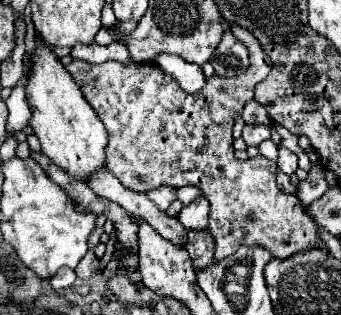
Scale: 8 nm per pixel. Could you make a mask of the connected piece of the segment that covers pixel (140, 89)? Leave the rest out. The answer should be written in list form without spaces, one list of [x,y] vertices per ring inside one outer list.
[[[241,26],[230,29],[249,50],[249,68],[232,78],[211,76],[205,88],[195,94],[187,94],[179,88],[177,80],[155,64],[123,64],[115,60],[89,64],[73,60],[65,68],[103,120],[109,132],[107,168],[125,188],[145,194],[159,186],[197,186],[201,196],[209,200],[211,220],[207,230],[215,240],[215,262],[231,256],[239,246],[261,246],[281,260],[311,246],[325,250],[317,236],[317,226],[305,214],[299,200],[277,188],[275,160],[267,160],[265,156],[237,160],[233,154],[231,128],[235,118],[255,98],[255,86],[267,78],[273,62],[269,56],[265,58],[263,48],[251,32]]]

